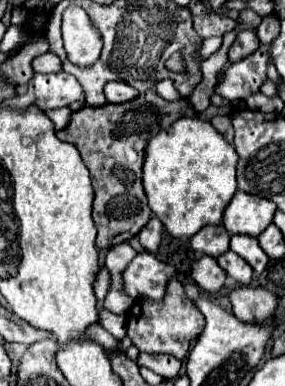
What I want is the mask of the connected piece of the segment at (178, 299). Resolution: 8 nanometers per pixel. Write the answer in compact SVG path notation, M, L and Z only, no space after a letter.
M178 279L170 281L170 289L162 301L138 299L126 315L126 329L132 343L144 353L168 353L176 359L186 359L190 341L196 339L204 329L204 317L194 303L184 295L184 287Z

